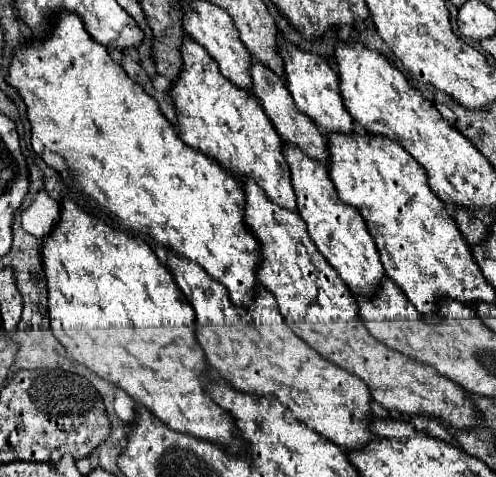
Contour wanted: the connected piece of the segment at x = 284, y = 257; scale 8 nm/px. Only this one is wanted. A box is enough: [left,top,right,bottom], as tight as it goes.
[240,177,476,429]

